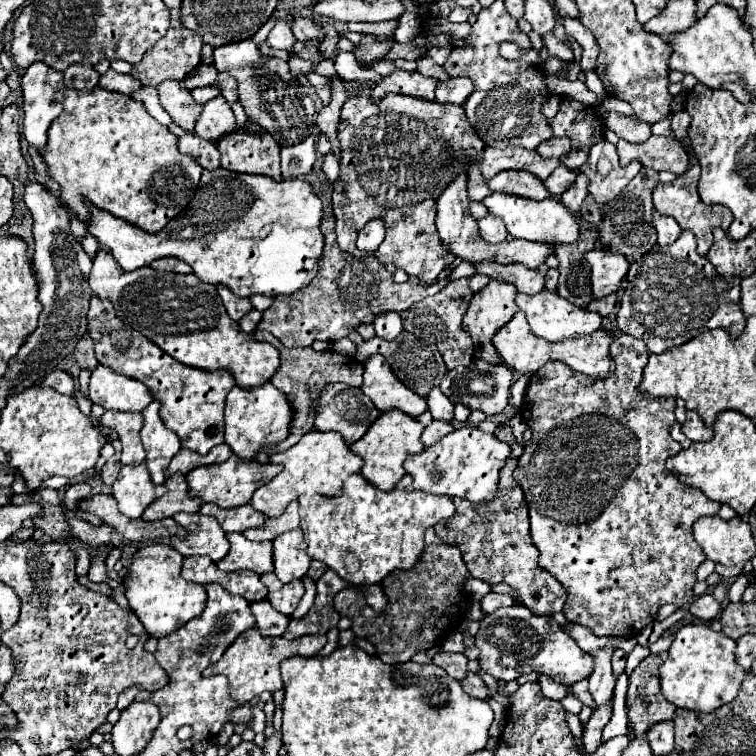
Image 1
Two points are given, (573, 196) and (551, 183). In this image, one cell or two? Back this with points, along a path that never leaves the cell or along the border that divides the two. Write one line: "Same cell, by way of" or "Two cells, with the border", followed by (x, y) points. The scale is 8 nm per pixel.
Two cells, with the border (559, 198), (562, 196), (562, 193), (564, 193), (564, 191), (568, 189), (568, 187), (571, 187), (574, 184), (574, 181), (577, 177), (577, 172)

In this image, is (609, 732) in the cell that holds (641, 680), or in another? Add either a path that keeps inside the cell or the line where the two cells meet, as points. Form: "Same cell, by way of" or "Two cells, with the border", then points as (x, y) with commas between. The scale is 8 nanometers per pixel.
Two cells, with the border (629, 678), (629, 689), (626, 697), (626, 709), (629, 724)

